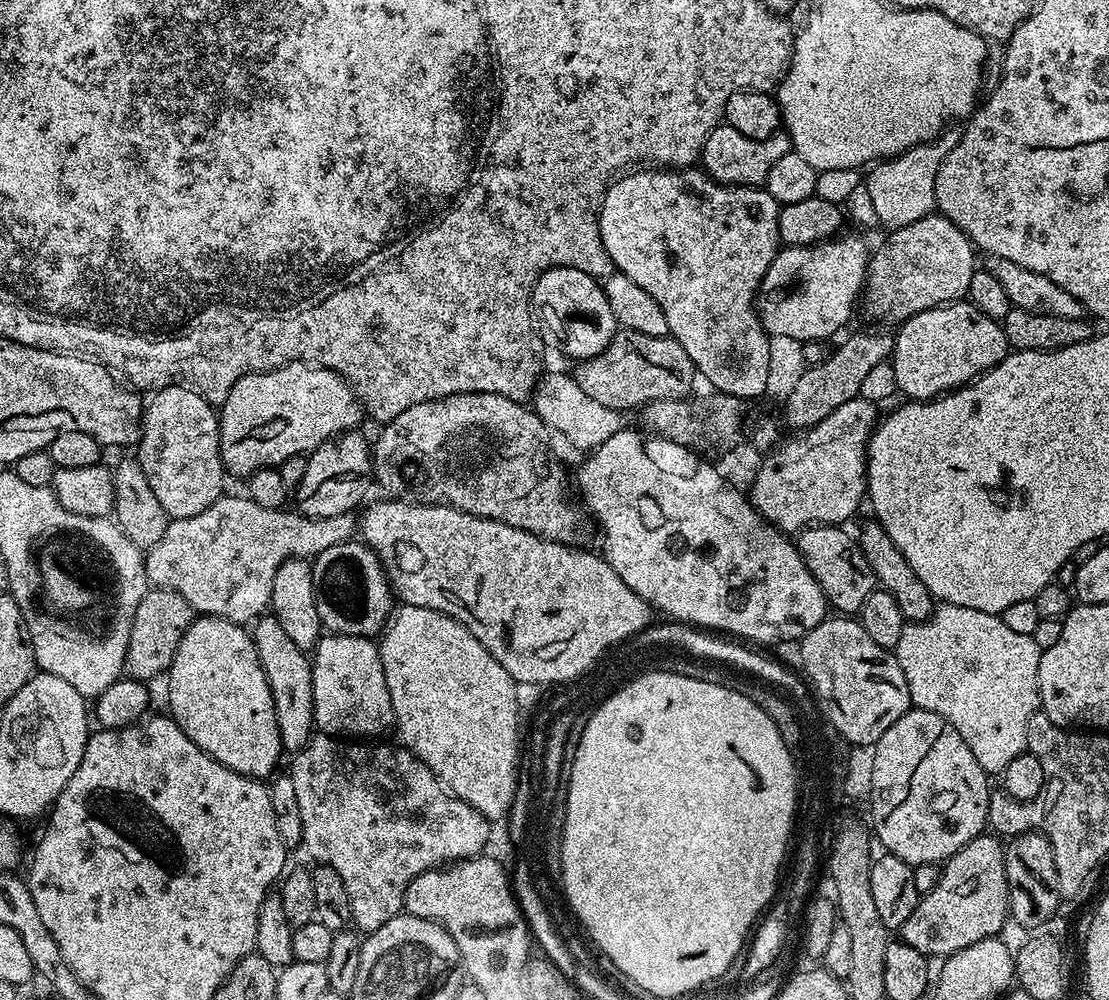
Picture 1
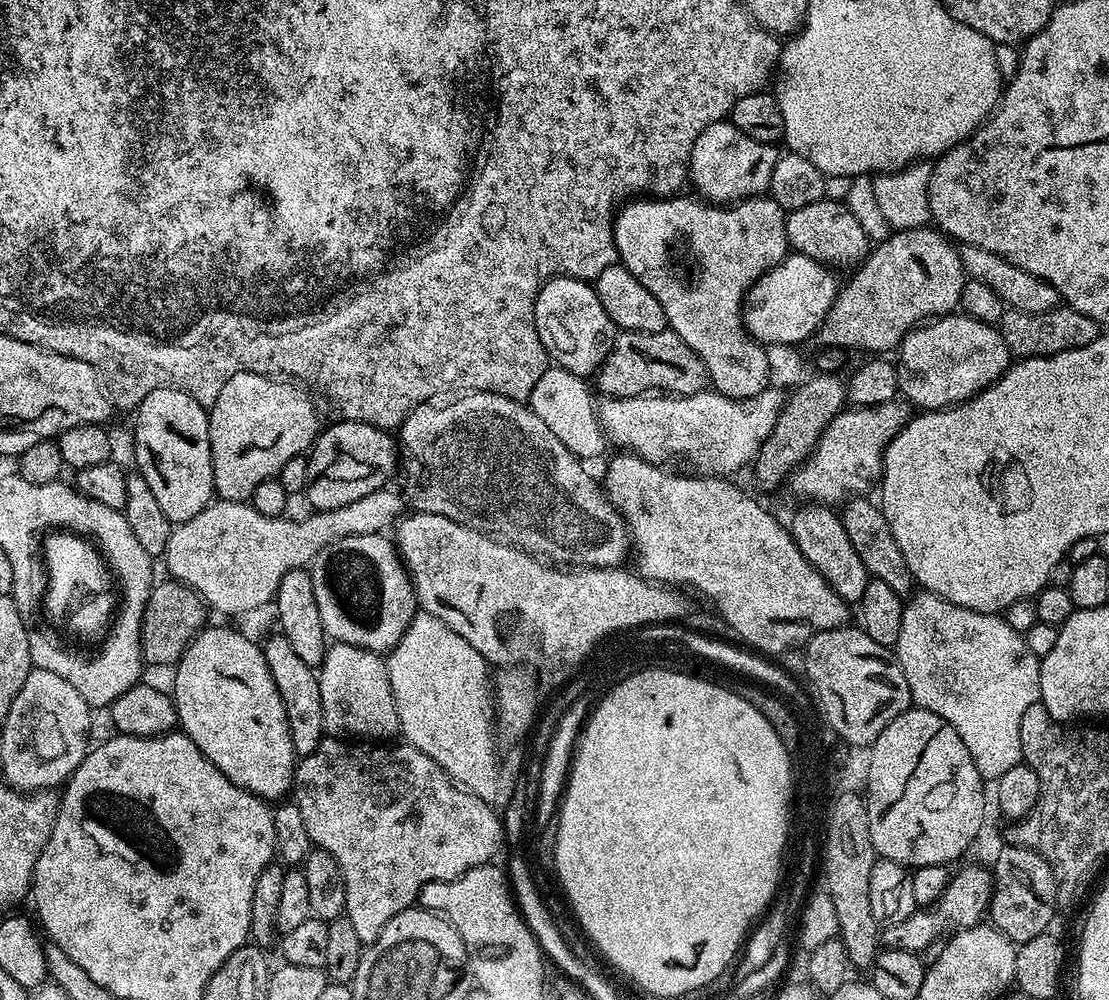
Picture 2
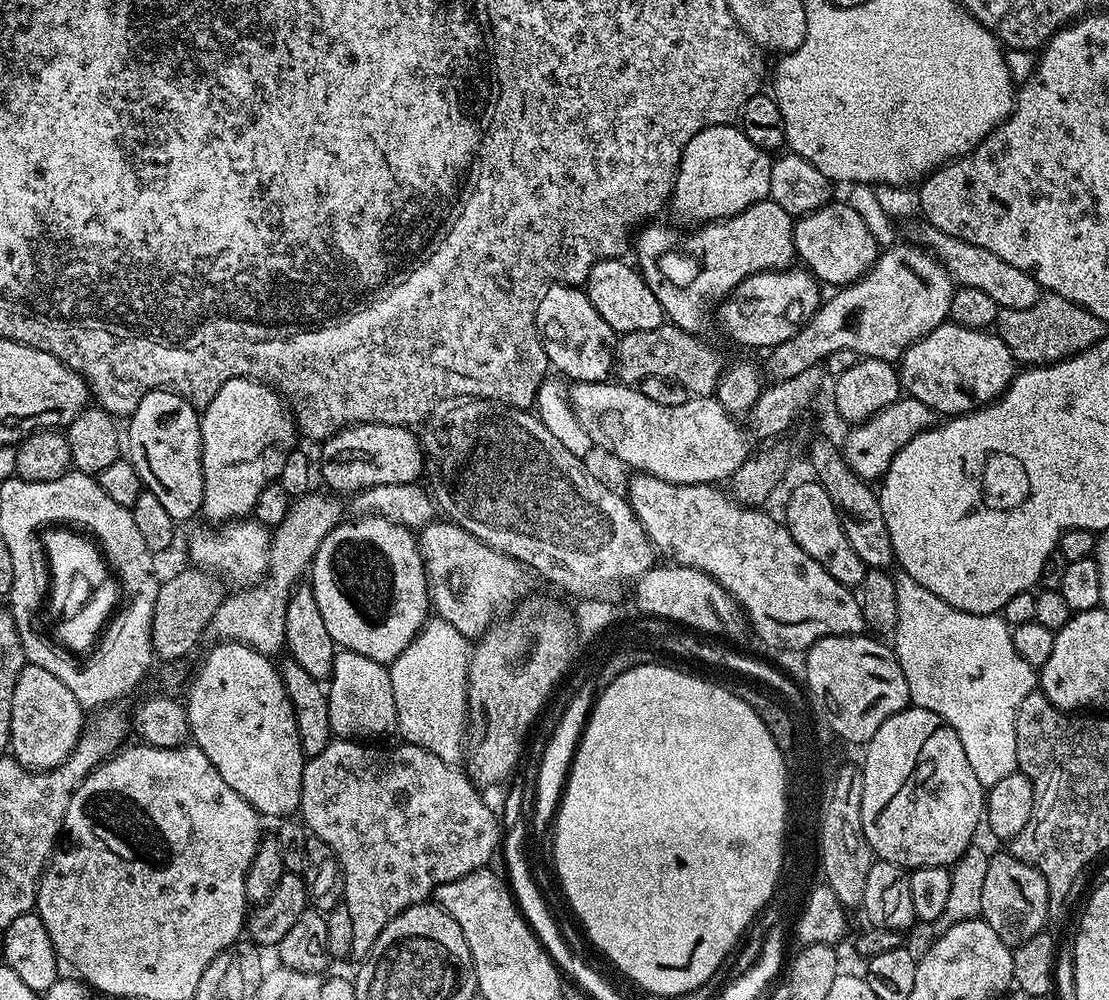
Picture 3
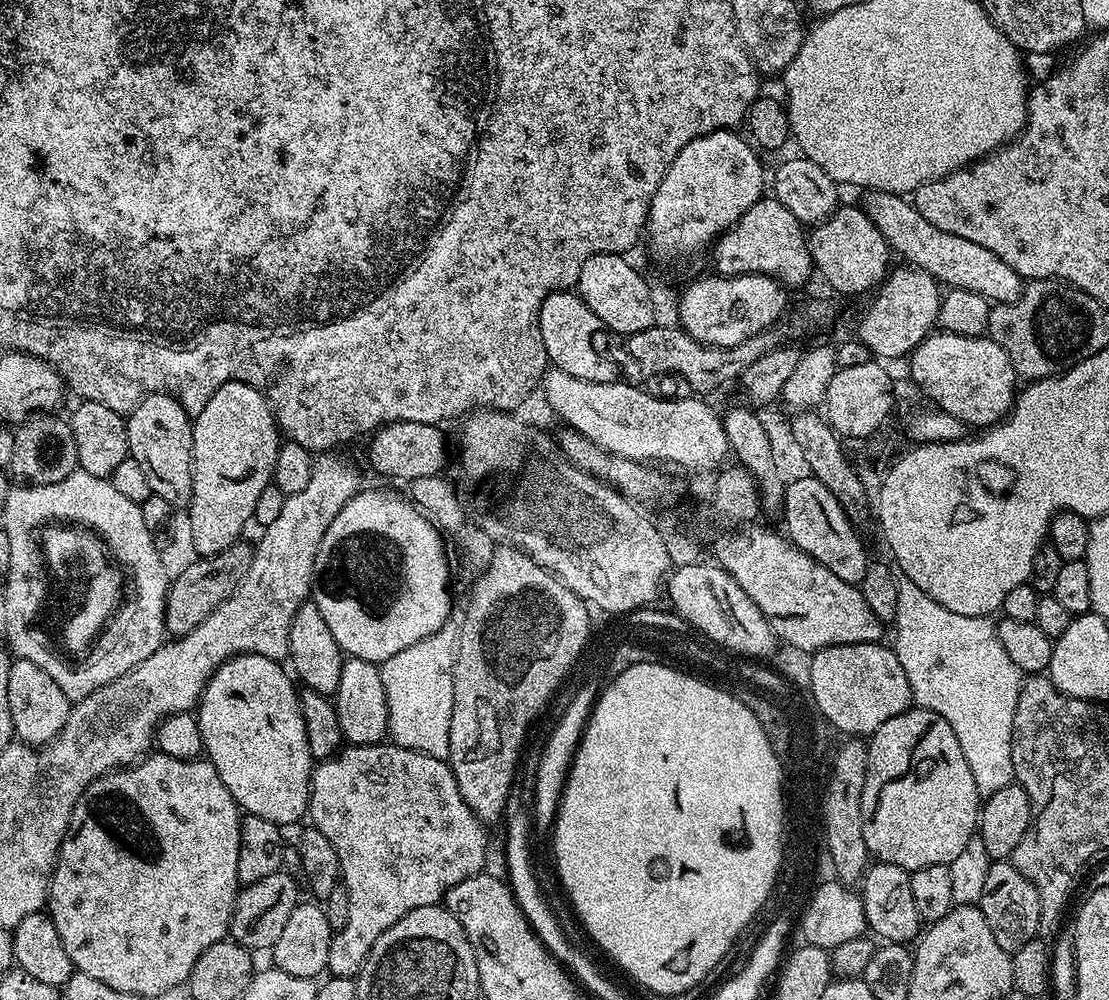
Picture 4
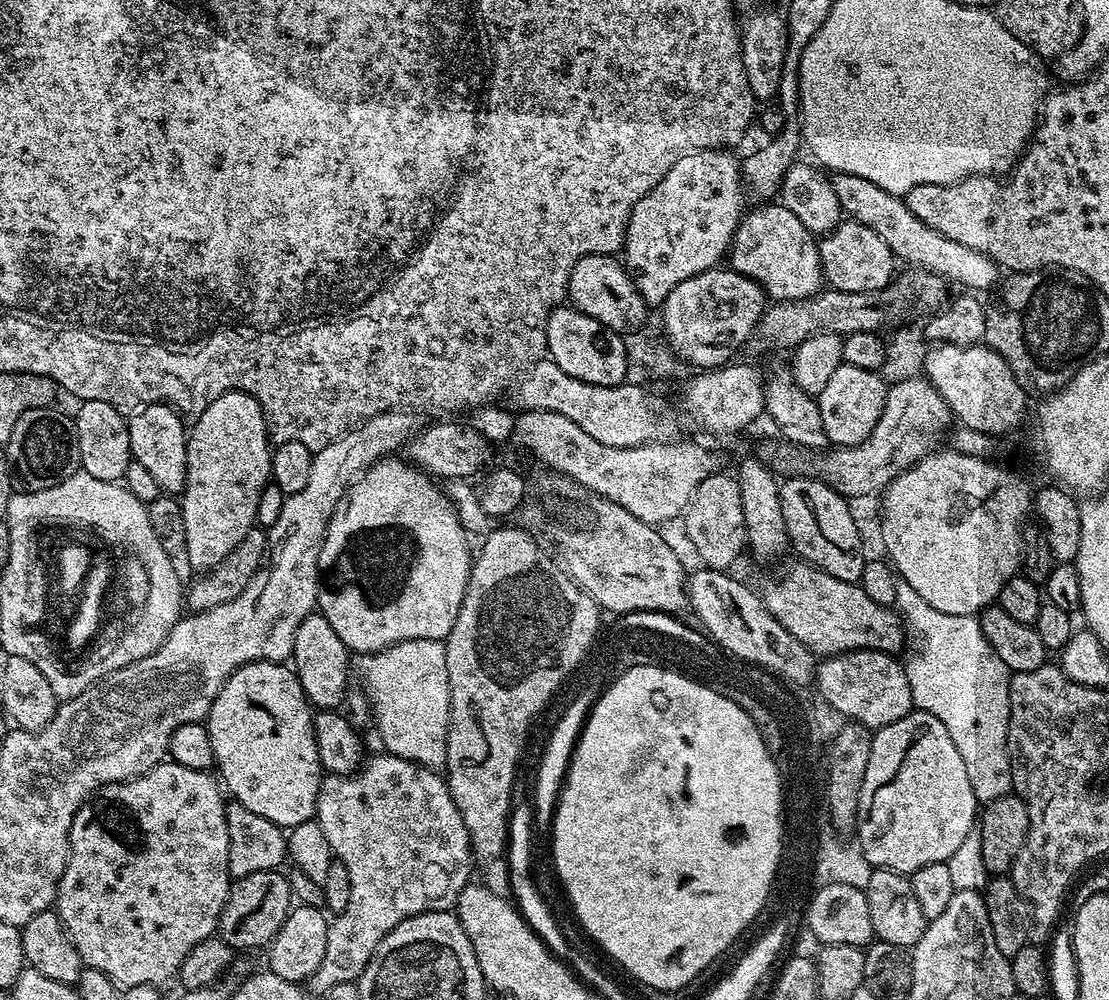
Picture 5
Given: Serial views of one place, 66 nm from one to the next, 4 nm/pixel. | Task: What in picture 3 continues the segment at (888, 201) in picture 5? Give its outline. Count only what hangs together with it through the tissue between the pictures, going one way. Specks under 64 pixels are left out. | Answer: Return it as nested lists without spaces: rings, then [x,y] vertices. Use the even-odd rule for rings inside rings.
[[[919,222],[912,228],[911,239],[915,243],[925,247],[946,269],[959,286],[974,286],[977,290],[986,290],[990,298],[1001,308],[1010,310],[1026,310],[1026,306],[1034,306],[1034,302],[1039,300],[1042,289],[1030,274],[1010,266],[1010,262],[1002,262],[998,254],[990,254],[990,250],[982,250],[982,246],[974,246],[974,242],[962,242],[962,238],[954,238],[950,234],[942,234],[927,222]]]

